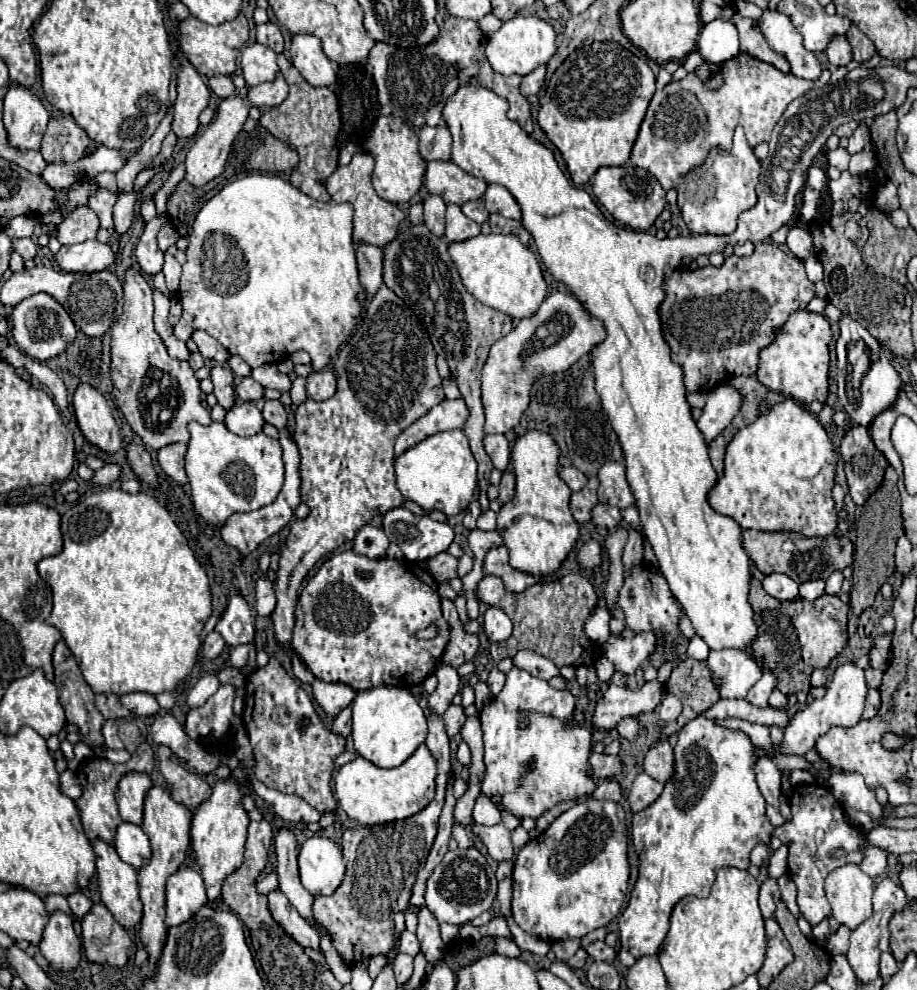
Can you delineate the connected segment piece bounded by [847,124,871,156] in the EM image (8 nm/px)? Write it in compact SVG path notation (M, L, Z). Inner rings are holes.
M861 124L859 128L855 128L855 132L849 136L849 146L847 146L847 152L853 156L853 154L859 154L863 148L865 148L865 144L869 142L871 138L869 138L869 130L867 130L867 126L865 124Z

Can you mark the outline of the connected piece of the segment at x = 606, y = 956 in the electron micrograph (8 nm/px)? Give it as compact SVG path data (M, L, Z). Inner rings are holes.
M593 942L591 946L585 948L589 952L589 956L593 960L601 960L601 962L607 962L607 964L613 964L613 954L615 950L609 948L605 942Z

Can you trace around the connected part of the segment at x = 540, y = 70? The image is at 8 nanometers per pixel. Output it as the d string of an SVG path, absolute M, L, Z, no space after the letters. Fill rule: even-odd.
M537 66L533 72L529 72L527 76L523 76L523 82L521 82L521 92L527 96L527 94L537 94L541 90L545 82L545 66Z

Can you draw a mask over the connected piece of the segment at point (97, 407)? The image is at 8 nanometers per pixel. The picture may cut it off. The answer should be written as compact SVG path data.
M79 384L73 396L73 410L77 418L77 426L85 440L107 452L115 454L121 448L121 432L111 414L109 404L91 384Z

